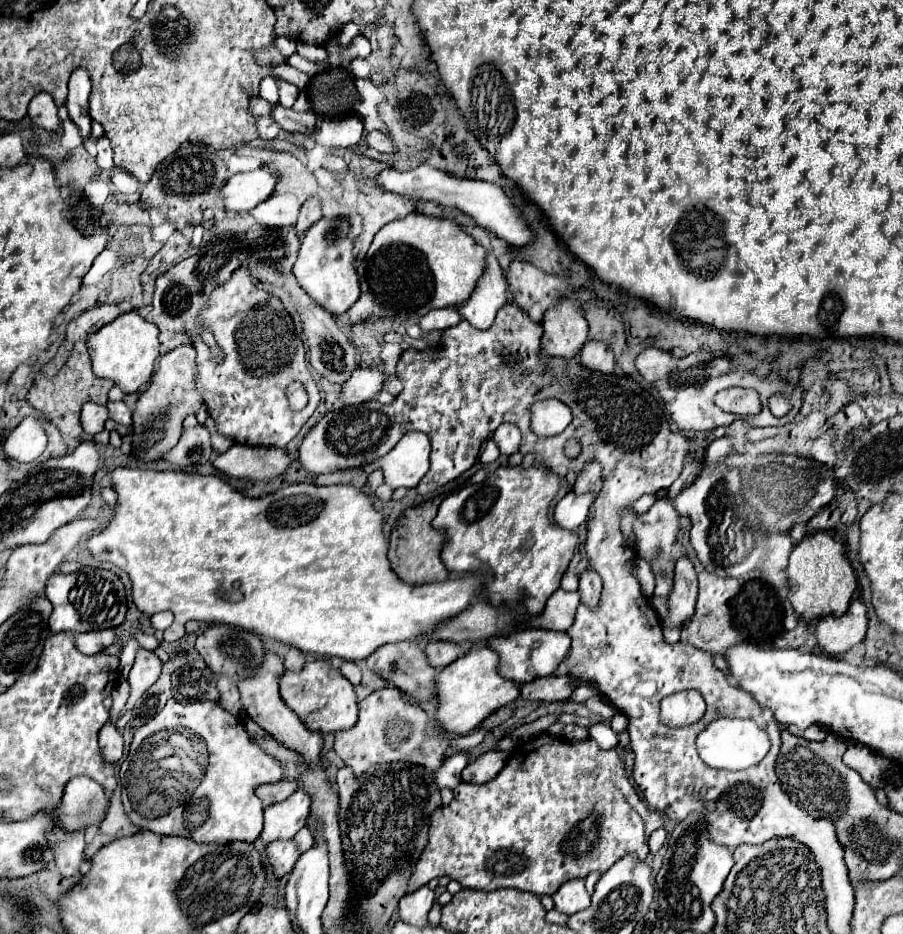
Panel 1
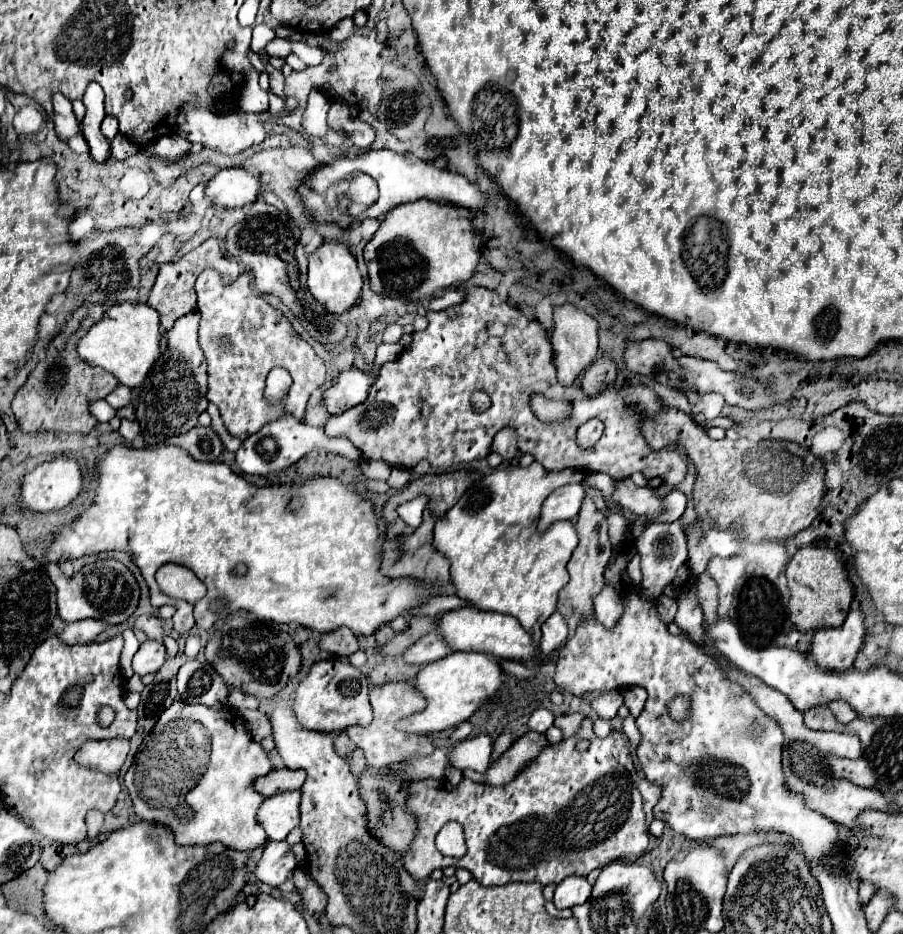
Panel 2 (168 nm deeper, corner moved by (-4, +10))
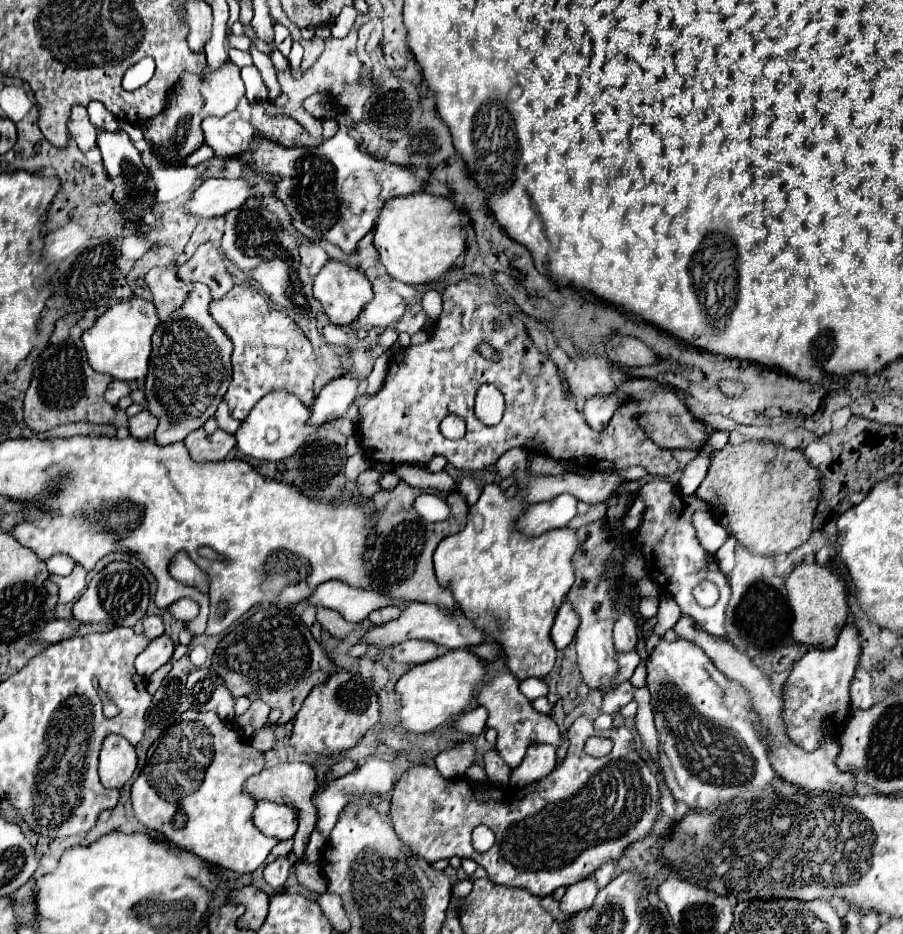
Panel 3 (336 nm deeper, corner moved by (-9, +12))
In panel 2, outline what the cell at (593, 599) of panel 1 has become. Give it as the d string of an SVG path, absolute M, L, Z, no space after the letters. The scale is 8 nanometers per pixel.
M605 584L603 590L599 594L595 594L593 608L595 608L595 618L605 628L611 628L617 622L617 618L621 616L621 612L623 612L619 592L611 584Z

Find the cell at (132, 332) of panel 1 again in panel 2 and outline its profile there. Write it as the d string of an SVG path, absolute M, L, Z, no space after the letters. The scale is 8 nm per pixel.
M125 302L111 306L103 320L91 326L91 330L79 340L77 352L91 366L99 366L117 376L117 380L127 386L139 386L153 364L159 360L159 340L161 340L161 324L159 314L139 302Z

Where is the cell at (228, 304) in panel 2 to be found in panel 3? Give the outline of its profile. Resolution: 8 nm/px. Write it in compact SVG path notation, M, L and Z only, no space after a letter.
M252 284L234 286L224 298L212 300L210 314L218 324L222 324L224 332L234 342L234 376L224 402L236 420L242 422L250 414L252 406L272 390L292 390L292 394L296 394L306 406L312 404L312 382L320 368L314 360L310 340L290 316L272 310L268 300L264 300L260 290Z

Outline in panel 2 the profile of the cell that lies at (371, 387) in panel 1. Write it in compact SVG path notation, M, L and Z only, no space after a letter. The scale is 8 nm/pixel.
M349 368L339 374L337 382L325 390L325 406L331 414L341 414L367 398L367 392L373 384L371 374L361 372L359 368Z

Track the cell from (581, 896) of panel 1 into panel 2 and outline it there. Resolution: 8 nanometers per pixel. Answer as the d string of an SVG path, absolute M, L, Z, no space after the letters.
M567 876L563 882L557 884L553 904L557 908L573 908L583 904L591 894L591 884L581 876Z

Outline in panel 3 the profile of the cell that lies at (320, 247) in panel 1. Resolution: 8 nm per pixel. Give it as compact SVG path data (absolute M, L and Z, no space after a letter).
M326 262L326 266L314 280L314 298L322 304L324 314L330 318L332 324L346 326L358 318L366 302L372 298L372 284L358 268L350 268L342 262Z

